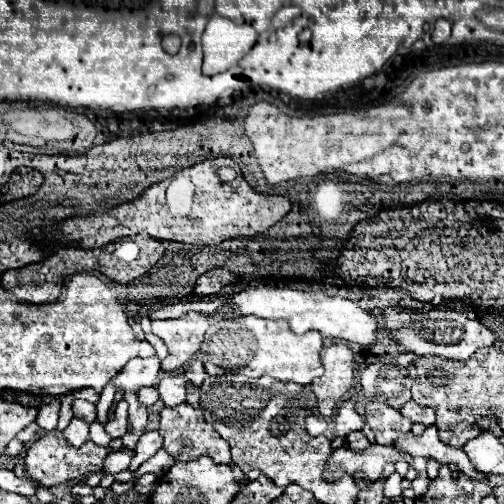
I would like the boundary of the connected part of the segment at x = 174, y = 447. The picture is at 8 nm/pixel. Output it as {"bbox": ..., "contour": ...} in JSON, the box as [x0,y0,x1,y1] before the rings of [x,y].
{"bbox":[158,402,230,464],"contour":[[[186,402],[178,404],[174,408],[164,408],[160,414],[160,430],[158,432],[164,438],[164,450],[170,456],[174,456],[176,460],[192,460],[198,456],[210,456],[214,462],[230,464],[228,442],[224,442],[224,438],[220,438],[220,434],[216,434],[216,430],[212,426],[208,426],[208,422],[204,422],[200,408],[192,408]]]}

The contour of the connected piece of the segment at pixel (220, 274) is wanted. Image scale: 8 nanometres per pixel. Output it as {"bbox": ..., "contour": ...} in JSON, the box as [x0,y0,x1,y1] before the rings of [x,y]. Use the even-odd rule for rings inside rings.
{"bbox":[194,268,238,296],"contour":[[[216,268],[216,270],[210,270],[198,278],[194,292],[200,296],[212,296],[212,294],[218,294],[224,286],[236,284],[236,282],[238,282],[236,274],[232,274],[224,268]]]}

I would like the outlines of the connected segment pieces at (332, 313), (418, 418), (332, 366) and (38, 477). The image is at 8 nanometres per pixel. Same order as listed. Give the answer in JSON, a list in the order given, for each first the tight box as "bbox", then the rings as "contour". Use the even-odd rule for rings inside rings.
[{"bbox":[216,283,380,346],"contour":[[[278,283],[274,286],[263,285],[260,288],[250,288],[246,292],[234,294],[216,314],[224,314],[226,318],[238,318],[238,316],[260,316],[260,318],[272,318],[280,320],[284,318],[292,330],[304,334],[308,330],[318,330],[324,338],[328,340],[344,340],[344,342],[354,342],[360,346],[374,346],[378,342],[380,326],[374,314],[362,310],[356,302],[344,300],[338,296],[326,296],[324,292],[302,292],[288,286],[287,284]]]},{"bbox":[400,400,436,426],"contour":[[[414,400],[406,402],[402,408],[400,408],[402,416],[410,418],[412,422],[418,422],[418,424],[424,424],[424,426],[434,426],[436,424],[436,414],[432,408],[424,408],[420,404],[416,404]]]},{"bbox":[312,344,354,418],"contour":[[[330,344],[320,352],[324,376],[312,390],[318,398],[318,410],[324,418],[336,414],[338,400],[352,388],[354,382],[354,354],[346,344]]]},{"bbox":[26,432,108,488],"contour":[[[50,432],[50,434],[42,436],[40,440],[32,442],[32,446],[28,448],[28,452],[26,452],[26,472],[32,480],[42,482],[46,488],[50,488],[50,486],[58,486],[58,484],[64,484],[64,482],[70,482],[70,480],[80,480],[80,478],[84,478],[92,472],[100,472],[102,460],[106,458],[106,454],[108,454],[108,448],[98,446],[90,440],[84,446],[74,448],[62,438],[62,434]]]}]

